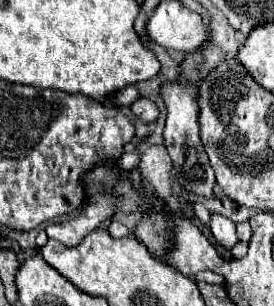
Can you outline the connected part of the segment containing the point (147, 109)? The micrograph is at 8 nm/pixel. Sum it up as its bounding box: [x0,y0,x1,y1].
[132,98,160,124]

